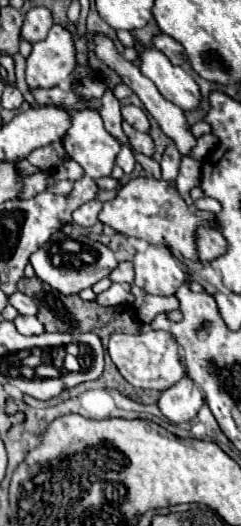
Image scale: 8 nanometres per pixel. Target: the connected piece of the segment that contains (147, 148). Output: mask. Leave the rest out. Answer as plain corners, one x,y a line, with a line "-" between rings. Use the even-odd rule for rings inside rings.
123,122
123,130
125,130
125,134
129,136
131,146
133,146
135,150
143,152
145,156
153,156
153,154
155,154
155,142
153,142
153,138
151,138
147,132
139,132
139,130
135,130
133,126
129,126
127,122

